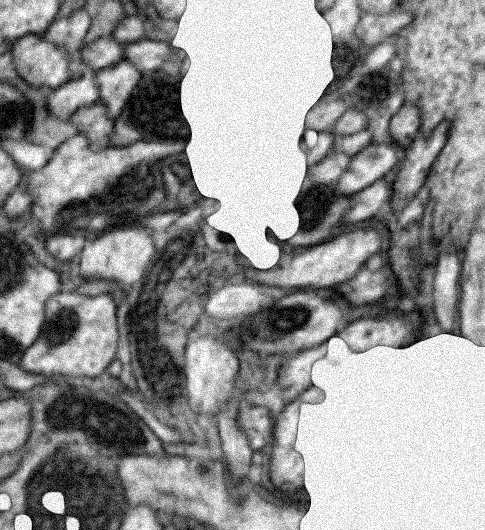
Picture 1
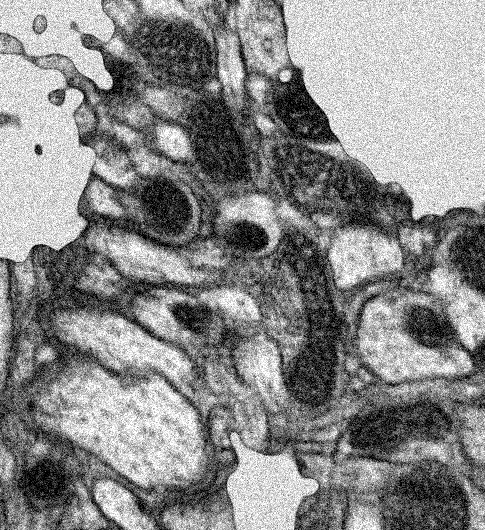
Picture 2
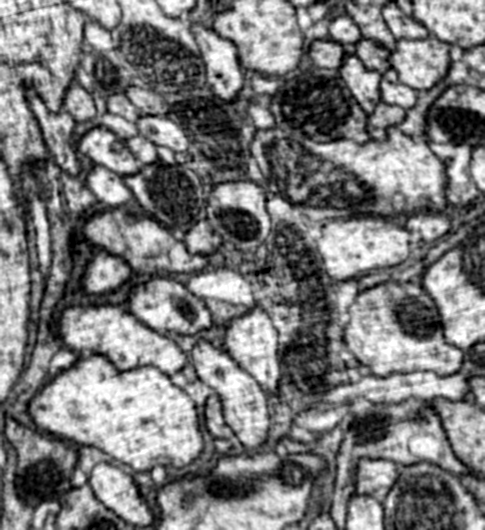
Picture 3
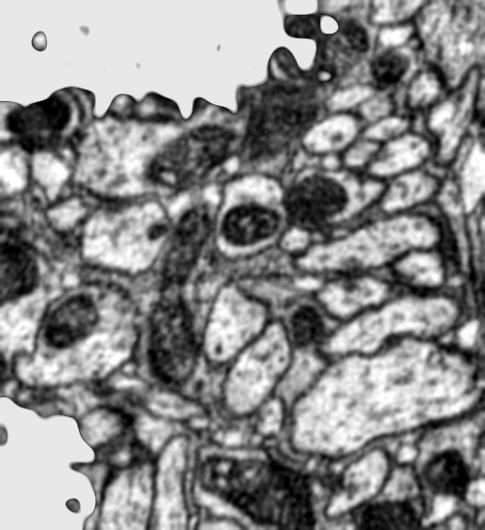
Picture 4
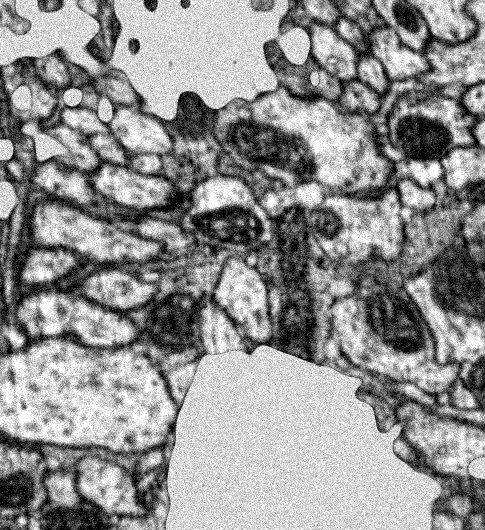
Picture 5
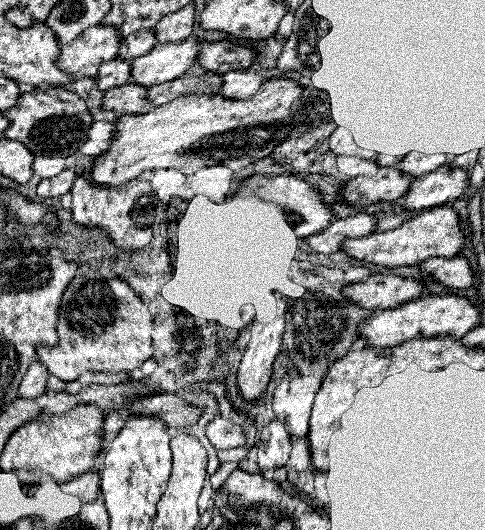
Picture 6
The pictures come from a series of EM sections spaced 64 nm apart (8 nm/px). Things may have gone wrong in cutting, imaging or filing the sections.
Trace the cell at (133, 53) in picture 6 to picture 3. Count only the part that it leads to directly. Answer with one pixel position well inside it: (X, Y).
(375, 57)

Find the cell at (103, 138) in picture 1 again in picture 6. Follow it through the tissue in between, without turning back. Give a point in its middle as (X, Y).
(128, 98)

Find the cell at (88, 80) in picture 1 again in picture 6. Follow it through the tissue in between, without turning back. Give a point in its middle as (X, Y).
(114, 74)

